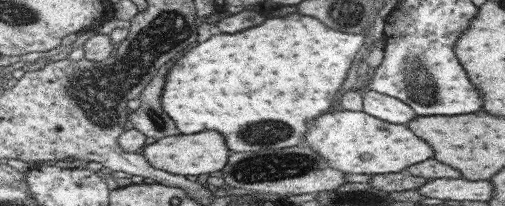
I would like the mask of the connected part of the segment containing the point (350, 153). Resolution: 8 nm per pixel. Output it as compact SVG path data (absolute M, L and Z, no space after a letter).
M335 111L314 119L316 125L306 131L306 145L342 173L380 175L398 173L414 163L432 157L432 149L404 125L386 123L362 111Z

